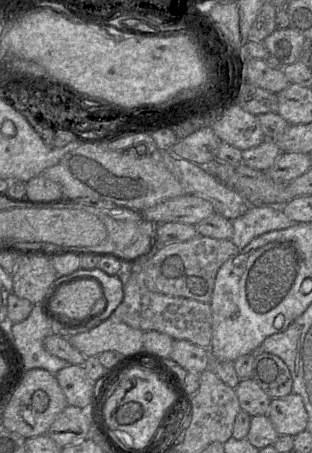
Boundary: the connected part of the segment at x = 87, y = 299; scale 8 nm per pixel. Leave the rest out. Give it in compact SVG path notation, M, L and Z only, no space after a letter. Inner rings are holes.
M76 280L59 289L51 308L72 318L82 318L104 305L107 305L107 300L97 282Z

